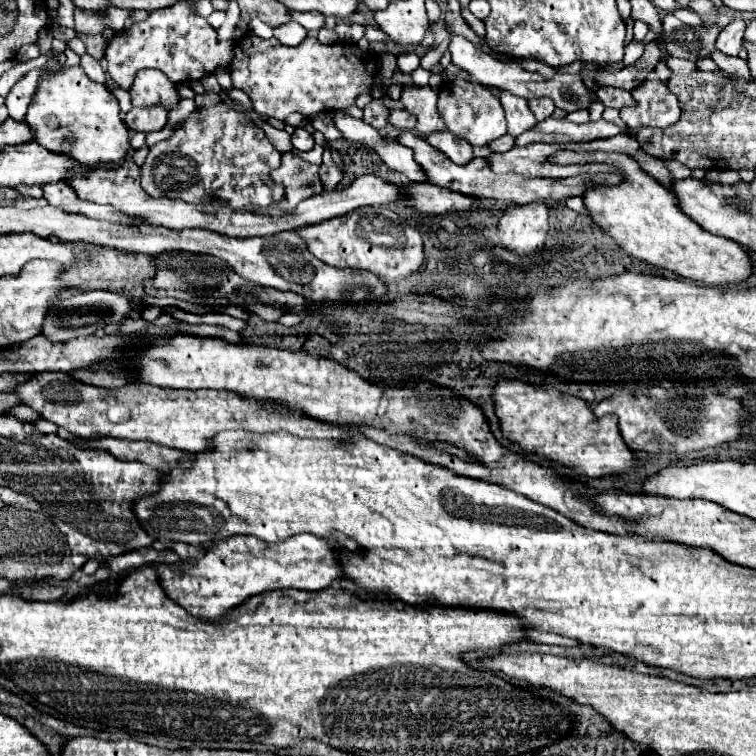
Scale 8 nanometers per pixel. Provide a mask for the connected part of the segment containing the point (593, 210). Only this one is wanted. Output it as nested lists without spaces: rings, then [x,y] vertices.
[[[559,150],[549,162],[557,164],[609,164],[621,170],[623,180],[615,186],[593,186],[583,194],[585,208],[593,222],[609,234],[627,254],[655,264],[659,268],[667,268],[675,274],[681,274],[691,280],[699,280],[705,284],[729,284],[741,282],[751,274],[751,260],[747,252],[729,238],[715,236],[701,228],[693,218],[689,218],[679,202],[677,196],[653,182],[633,158],[625,158],[625,154],[605,154],[605,152],[573,152],[573,150]]]

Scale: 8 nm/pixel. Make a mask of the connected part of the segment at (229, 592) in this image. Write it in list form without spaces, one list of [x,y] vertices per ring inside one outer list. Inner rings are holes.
[[[299,534],[287,538],[285,542],[269,544],[253,536],[233,536],[221,542],[215,542],[201,558],[197,560],[181,560],[173,566],[169,564],[155,564],[159,584],[165,588],[167,596],[181,604],[189,614],[205,620],[219,620],[245,598],[267,590],[281,590],[281,588],[297,588],[307,592],[317,592],[329,588],[333,580],[343,578],[343,572],[337,564],[335,550],[347,548],[349,552],[359,552],[361,546],[341,534],[335,534],[339,542],[323,540],[313,534]],[[165,570],[165,574],[161,574]]]

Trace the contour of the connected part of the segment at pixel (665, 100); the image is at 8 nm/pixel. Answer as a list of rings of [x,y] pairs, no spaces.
[[[655,70],[649,72],[649,78],[631,90],[635,100],[633,106],[621,108],[621,120],[631,134],[637,134],[639,128],[667,128],[677,122],[681,116],[679,102],[675,94],[657,78]]]

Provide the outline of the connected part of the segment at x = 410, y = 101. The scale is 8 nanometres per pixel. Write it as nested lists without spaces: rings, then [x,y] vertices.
[[[405,86],[401,90],[401,104],[407,112],[417,116],[417,134],[425,138],[433,130],[445,130],[445,124],[441,122],[437,114],[437,90],[431,86],[421,86],[421,88],[411,88]]]

